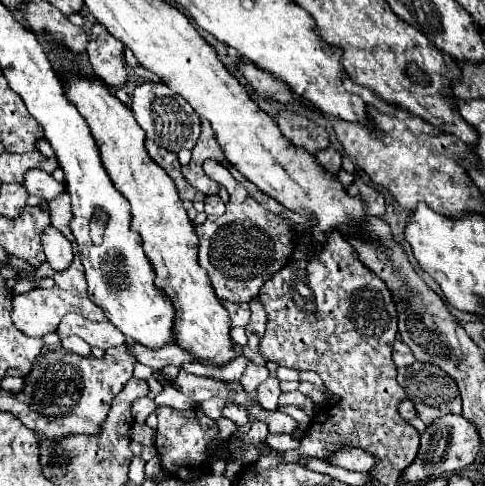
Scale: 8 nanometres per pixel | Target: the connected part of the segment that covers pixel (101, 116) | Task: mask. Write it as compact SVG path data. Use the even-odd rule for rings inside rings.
M66 71L64 93L66 99L86 119L92 137L100 149L102 165L108 171L114 187L132 205L132 229L140 233L144 241L144 253L156 271L156 287L172 299L176 309L174 333L176 345L194 351L204 365L222 365L234 357L230 341L230 319L220 299L214 295L206 271L198 267L198 237L192 221L182 207L182 199L176 193L174 181L162 167L158 167L144 151L144 131L136 123L134 113L98 79L80 71Z

